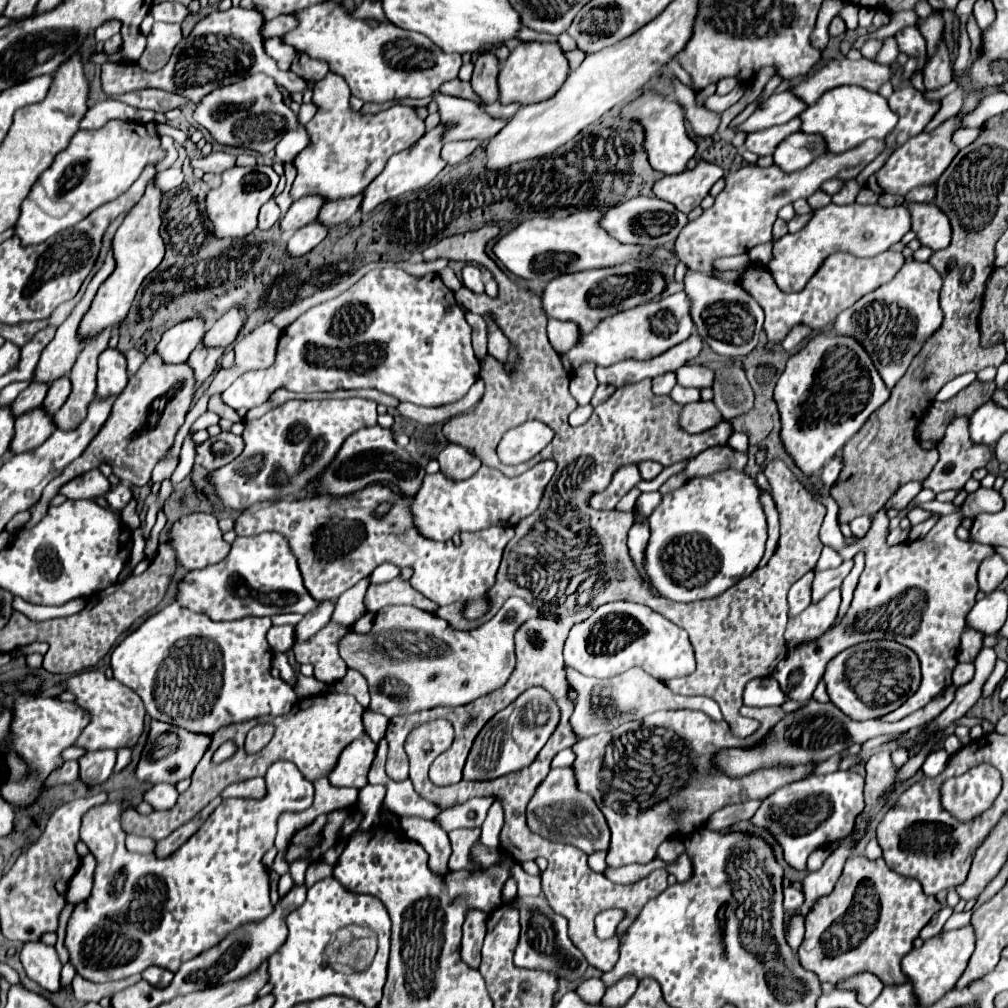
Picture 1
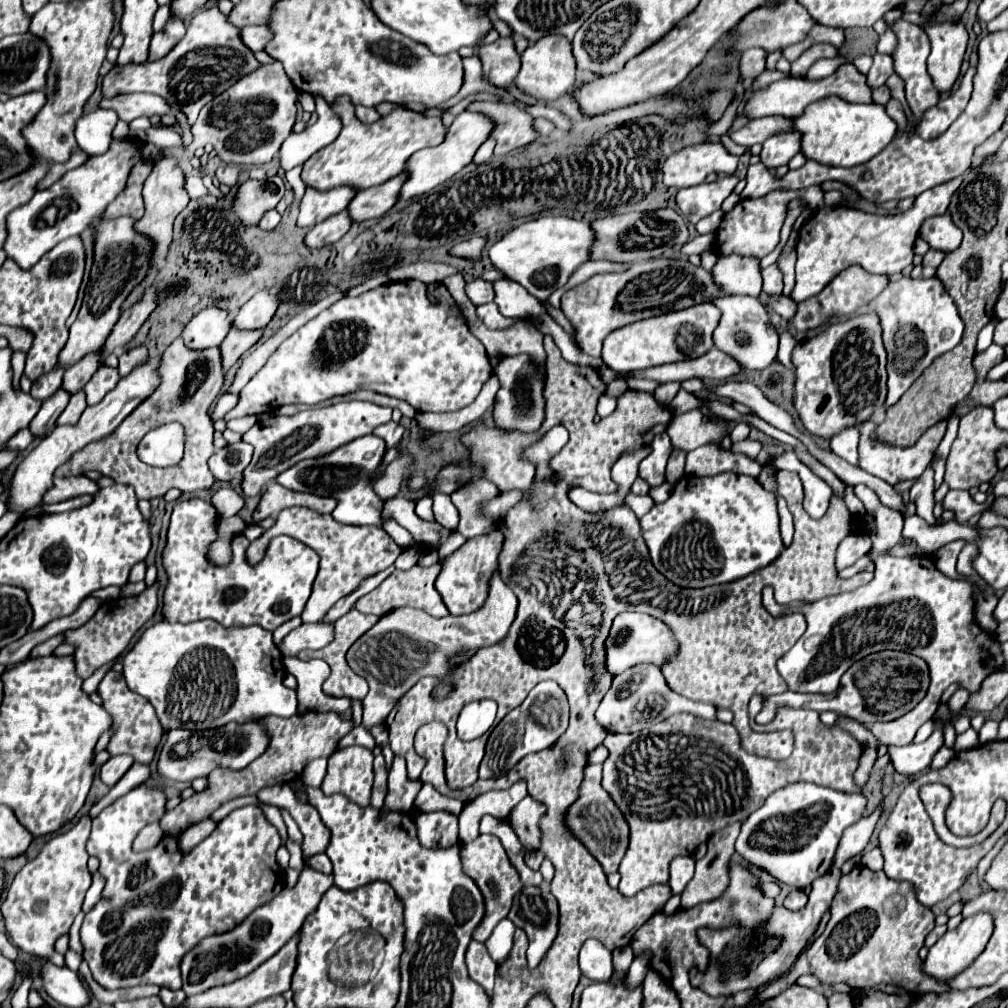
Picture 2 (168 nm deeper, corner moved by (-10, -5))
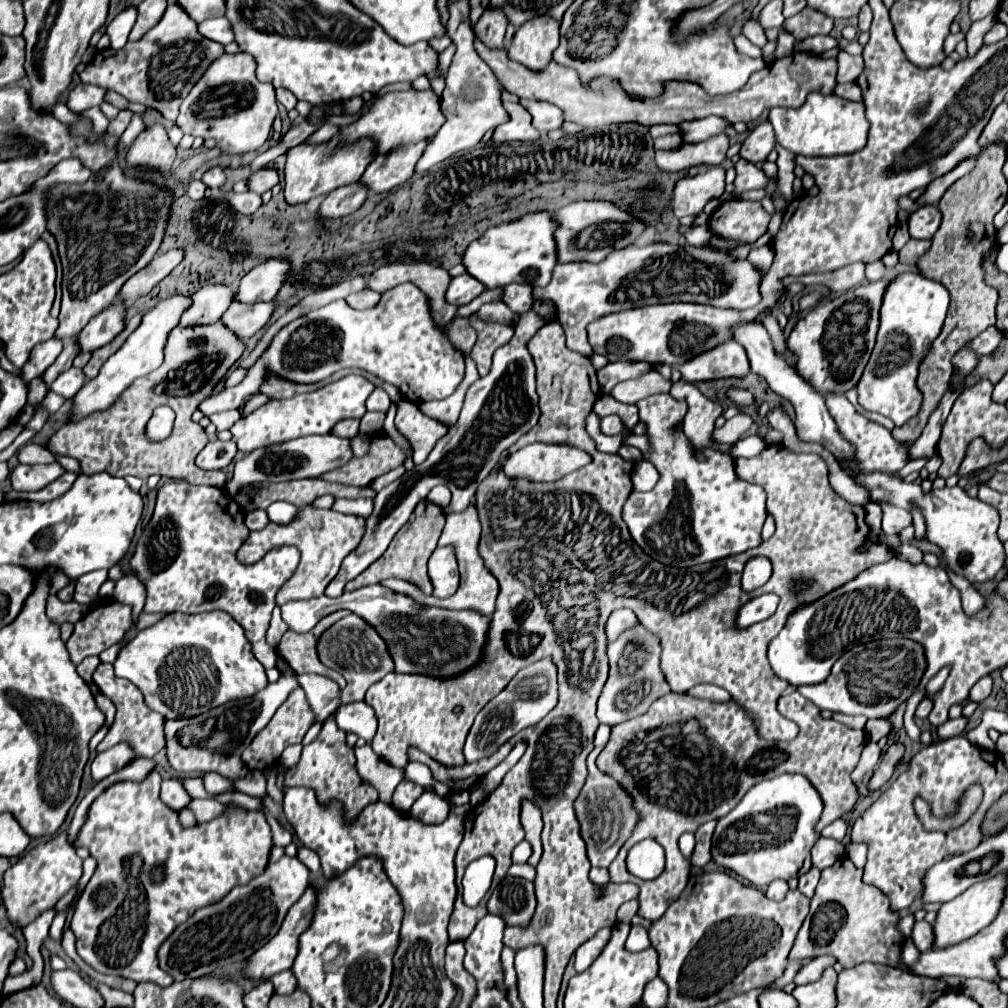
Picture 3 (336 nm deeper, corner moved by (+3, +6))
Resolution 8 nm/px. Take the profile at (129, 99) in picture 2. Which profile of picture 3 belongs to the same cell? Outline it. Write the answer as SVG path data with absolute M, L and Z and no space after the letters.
M79 84L69 92L69 100L67 106L73 112L85 112L93 106L101 106L105 100L105 88L99 86L87 86L87 84Z

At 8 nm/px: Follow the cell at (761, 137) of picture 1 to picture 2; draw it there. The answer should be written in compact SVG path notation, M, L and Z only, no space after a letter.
M778 133L764 141L760 161L768 169L776 169L780 165L788 165L788 161L800 151L800 133Z

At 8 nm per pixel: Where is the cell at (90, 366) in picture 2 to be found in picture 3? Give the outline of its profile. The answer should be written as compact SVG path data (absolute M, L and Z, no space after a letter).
M115 302L107 312L101 312L95 316L95 320L87 322L87 328L83 328L77 336L77 346L79 352L95 352L97 348L109 344L123 328L125 316L125 304Z

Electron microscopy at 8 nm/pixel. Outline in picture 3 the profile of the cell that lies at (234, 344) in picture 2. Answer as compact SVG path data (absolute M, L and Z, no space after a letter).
M233 302L223 314L221 322L245 345L244 355L247 356L256 346L257 341L265 332L265 324L271 318L275 304L259 302L259 304L241 304Z

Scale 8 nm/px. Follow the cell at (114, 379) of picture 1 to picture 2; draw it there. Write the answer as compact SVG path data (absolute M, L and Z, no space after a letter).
M102 365L102 367L96 371L96 375L92 375L92 379L82 387L82 391L86 393L88 405L100 403L100 401L104 399L104 395L116 387L118 381L120 381L118 371Z

